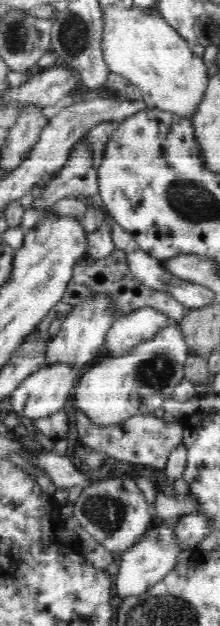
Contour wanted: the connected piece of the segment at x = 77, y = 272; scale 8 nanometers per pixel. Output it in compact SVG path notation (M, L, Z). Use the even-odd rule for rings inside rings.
M115 247L112 254L101 259L94 258L90 256L88 252L84 252L84 255L76 260L76 265L73 269L73 278L70 284L68 284L68 287L66 287L64 297L50 310L50 313L42 319L38 329L34 332L35 340L41 342L43 348L46 348L53 339L49 334L50 324L52 324L54 320L58 320L58 322L62 324L68 314L72 314L72 310L76 310L78 306L86 304L87 300L94 300L94 298L105 298L105 300L107 300L107 310L109 310L109 314L114 318L114 321L124 318L124 316L128 316L128 314L132 314L132 312L149 308L155 301L154 294L144 290L144 287L130 275L127 256L123 250Z

